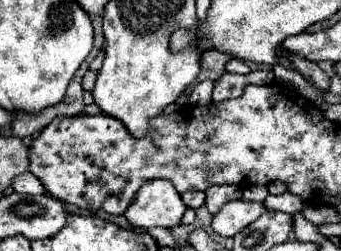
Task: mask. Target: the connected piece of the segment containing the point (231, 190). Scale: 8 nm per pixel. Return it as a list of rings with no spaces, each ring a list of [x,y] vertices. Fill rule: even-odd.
[[[214,185],[206,191],[206,207],[212,215],[218,213],[222,205],[232,199],[242,199],[242,189],[236,185]]]

